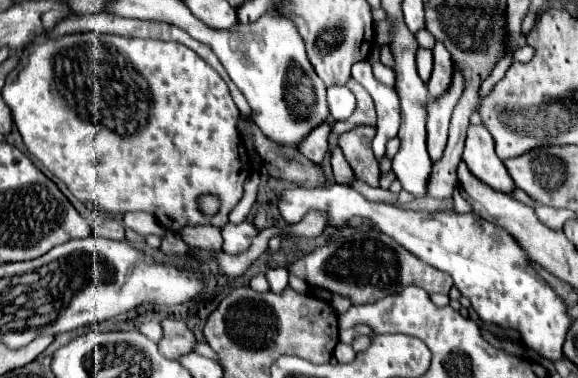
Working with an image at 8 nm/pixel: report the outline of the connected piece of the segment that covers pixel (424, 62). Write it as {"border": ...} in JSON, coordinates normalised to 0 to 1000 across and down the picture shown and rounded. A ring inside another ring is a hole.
{"border":[[[723,127],[723,138],[720,138],[720,172],[727,206],[735,220],[739,220],[749,183],[747,132],[734,132],[734,127]]]}

